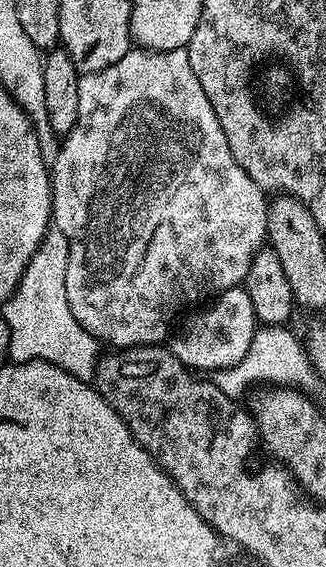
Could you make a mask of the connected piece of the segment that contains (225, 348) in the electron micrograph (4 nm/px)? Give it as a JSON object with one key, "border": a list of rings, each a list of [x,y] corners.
{"border":[[[243,287],[228,289],[200,308],[192,311],[197,313],[189,312],[175,326],[170,337],[172,353],[188,369],[204,375],[212,375],[215,369],[223,371],[234,367],[244,358],[246,351],[250,351],[250,343],[258,328],[254,303],[250,301],[248,290]]]}

